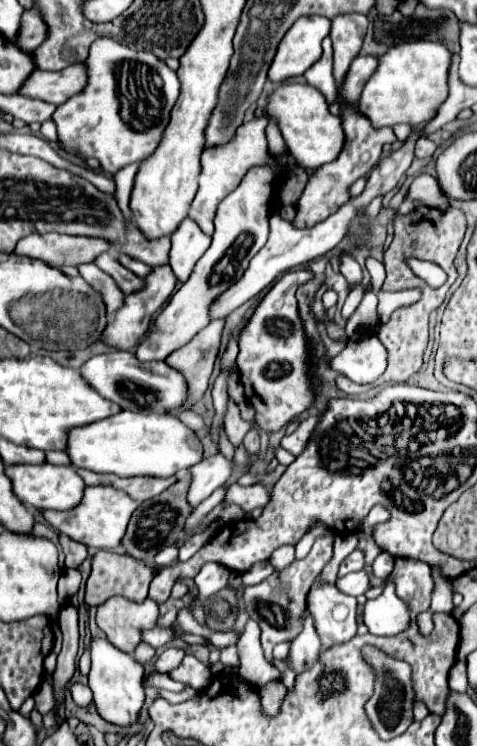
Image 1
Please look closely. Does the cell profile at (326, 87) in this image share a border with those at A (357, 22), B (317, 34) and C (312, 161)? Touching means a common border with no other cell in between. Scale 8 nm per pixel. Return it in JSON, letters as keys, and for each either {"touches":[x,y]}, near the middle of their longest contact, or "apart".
{"A":{"touches":[333,61]},"B":{"touches":[319,57]},"C":{"touches":[320,91]}}

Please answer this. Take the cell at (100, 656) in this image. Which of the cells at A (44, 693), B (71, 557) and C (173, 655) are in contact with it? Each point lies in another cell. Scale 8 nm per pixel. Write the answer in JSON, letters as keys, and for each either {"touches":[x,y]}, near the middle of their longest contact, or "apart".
{"A":"apart","B":"apart","C":{"touches":[143,673]}}

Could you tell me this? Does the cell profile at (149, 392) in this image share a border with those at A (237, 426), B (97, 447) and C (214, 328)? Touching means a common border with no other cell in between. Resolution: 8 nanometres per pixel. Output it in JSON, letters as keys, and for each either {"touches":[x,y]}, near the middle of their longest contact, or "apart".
{"A":"apart","B":{"touches":[145,412]},"C":{"touches":[184,377]}}

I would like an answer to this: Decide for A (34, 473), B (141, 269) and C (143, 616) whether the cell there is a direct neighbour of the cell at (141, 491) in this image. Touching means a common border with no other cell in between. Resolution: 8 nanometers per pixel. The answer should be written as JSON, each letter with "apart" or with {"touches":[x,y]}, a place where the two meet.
{"A":{"touches":[81,477]},"B":"apart","C":"apart"}

